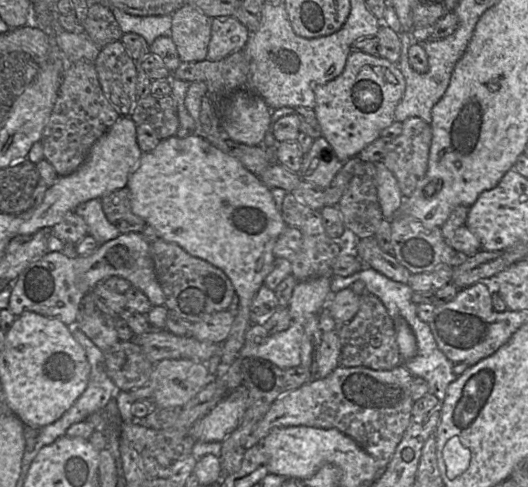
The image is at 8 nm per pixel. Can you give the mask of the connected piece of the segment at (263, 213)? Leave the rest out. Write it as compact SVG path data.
M194 134L184 138L171 136L160 140L156 148L142 153L138 165L129 176L131 208L135 215L145 220L158 234L158 238L179 245L194 257L203 259L221 269L231 280L239 304L230 334L221 345L221 362L217 367L219 375L229 368L244 346L245 334L252 325L250 306L264 279L271 272L275 256L274 245L287 226L274 198L260 178L250 172L236 158L229 156L212 145L207 139Z

